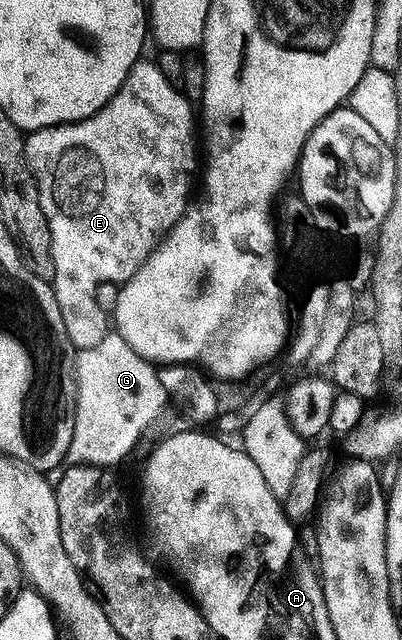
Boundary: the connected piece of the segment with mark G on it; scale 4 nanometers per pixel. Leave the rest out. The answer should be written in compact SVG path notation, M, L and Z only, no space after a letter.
M111 334L107 338L103 338L103 342L99 342L99 346L91 346L91 350L81 352L77 356L77 417L75 418L75 438L71 438L71 450L67 450L67 458L65 464L71 468L87 467L100 468L102 470L113 470L116 464L121 464L152 432L157 432L160 428L169 428L173 424L173 416L175 417L175 409L169 403L169 395L167 390L163 390L163 384L158 371L154 365L150 364L139 354L135 354L135 350L131 350L131 346L127 346L127 342L123 342L123 338L116 334Z

